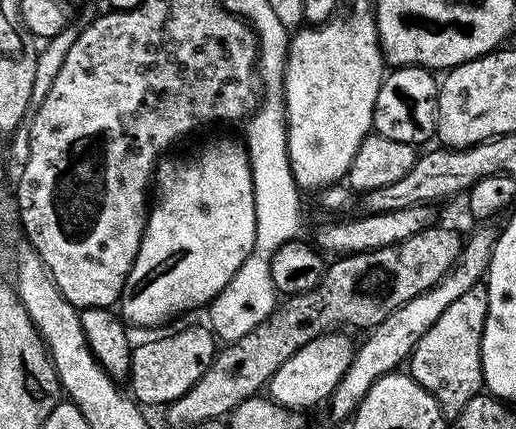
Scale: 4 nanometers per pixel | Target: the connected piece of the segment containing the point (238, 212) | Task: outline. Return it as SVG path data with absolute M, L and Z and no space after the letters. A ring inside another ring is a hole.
M220 138L189 158L168 156L157 165L154 190L160 195L157 198L155 195L154 205L149 209L138 256L130 268L130 276L126 276L118 303L119 317L129 327L160 326L179 310L207 307L218 292L230 284L234 272L242 268L242 260L250 256L256 235L252 169L247 149L237 142L232 138Z

